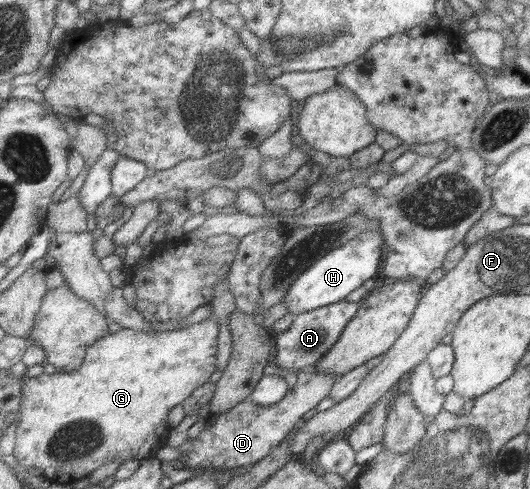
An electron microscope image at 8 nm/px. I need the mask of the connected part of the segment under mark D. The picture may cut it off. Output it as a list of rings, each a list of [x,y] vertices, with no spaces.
[[[299,371],[298,381],[290,389],[290,392],[278,404],[272,406],[260,406],[251,399],[242,401],[238,406],[217,414],[213,424],[207,424],[195,439],[188,439],[192,445],[192,451],[182,455],[176,468],[183,469],[212,469],[228,470],[252,466],[266,458],[273,448],[282,444],[288,438],[297,425],[302,423],[302,416],[316,408],[324,398],[332,394],[336,375],[324,373],[308,373]]]

